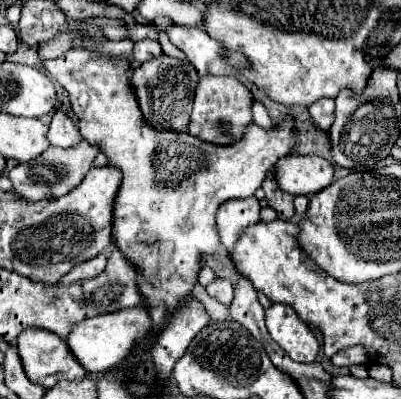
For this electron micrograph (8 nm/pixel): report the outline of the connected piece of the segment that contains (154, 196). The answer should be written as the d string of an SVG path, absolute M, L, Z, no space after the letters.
M70 49L66 55L44 61L42 67L68 91L72 111L80 119L80 135L88 143L98 143L100 149L108 155L110 165L118 167L124 175L120 191L114 201L114 221L112 221L112 237L116 247L136 265L138 269L138 285L142 295L150 303L150 315L154 323L162 323L166 309L174 307L176 301L188 297L194 283L198 281L200 261L206 253L214 253L220 245L220 237L216 233L216 209L228 199L244 199L252 197L256 189L262 185L266 173L282 159L292 153L296 143L294 119L284 117L280 125L266 131L256 123L248 123L244 135L226 147L210 145L198 141L188 133L176 131L154 131L150 129L140 115L136 105L136 97L128 83L130 65L124 59L102 57L84 49Z

